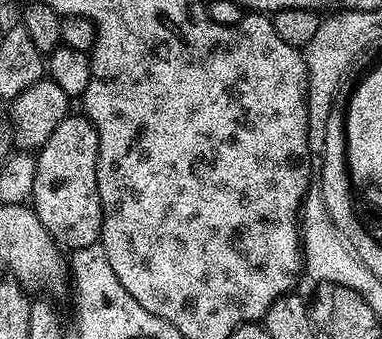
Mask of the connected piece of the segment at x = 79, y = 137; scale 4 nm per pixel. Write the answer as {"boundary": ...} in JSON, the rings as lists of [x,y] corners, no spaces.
{"boundary":[[[68,115],[40,146],[35,187],[31,198],[31,208],[37,218],[47,227],[58,246],[72,251],[79,247],[91,247],[101,239],[101,204],[97,186],[97,160],[99,159],[99,135],[97,129],[84,115]]]}

